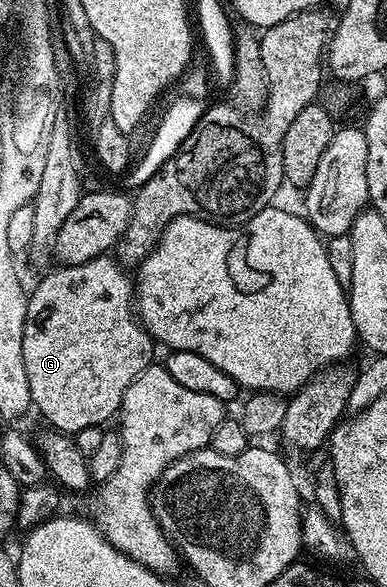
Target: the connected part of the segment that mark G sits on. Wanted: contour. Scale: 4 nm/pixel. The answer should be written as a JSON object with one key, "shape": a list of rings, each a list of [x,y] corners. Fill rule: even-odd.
{"shape":[[[109,254],[96,257],[92,261],[84,261],[80,265],[58,265],[55,271],[50,271],[29,292],[27,301],[27,317],[23,329],[23,359],[25,372],[28,375],[28,387],[31,389],[31,404],[33,410],[38,410],[50,422],[49,426],[59,433],[73,433],[89,427],[102,427],[113,420],[122,409],[124,393],[128,393],[128,385],[140,377],[147,367],[155,362],[154,350],[156,344],[150,334],[136,318],[136,304],[134,302],[134,279],[125,266],[117,258]]]}

